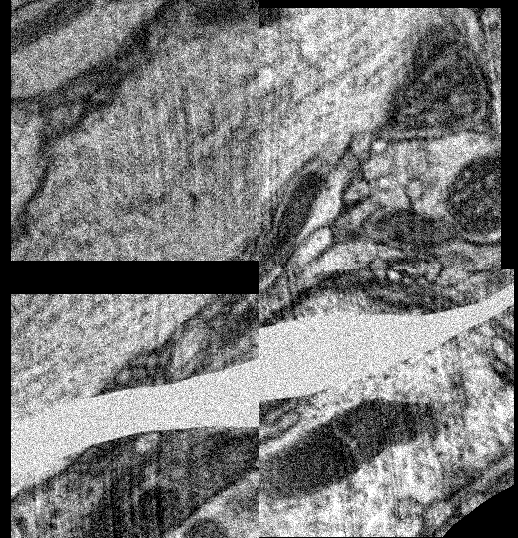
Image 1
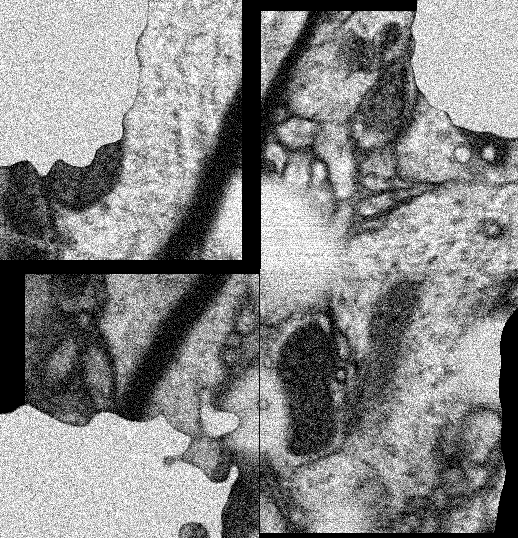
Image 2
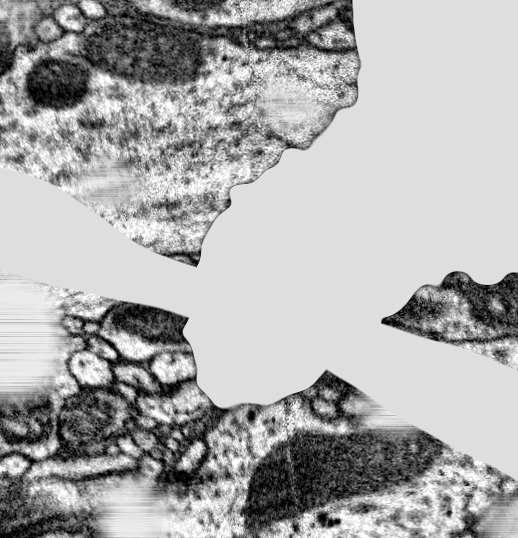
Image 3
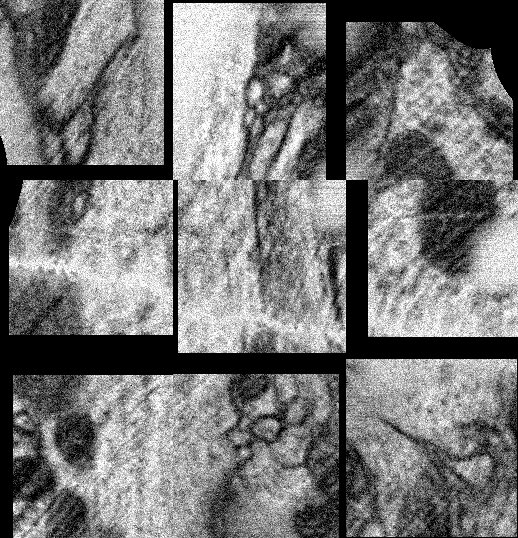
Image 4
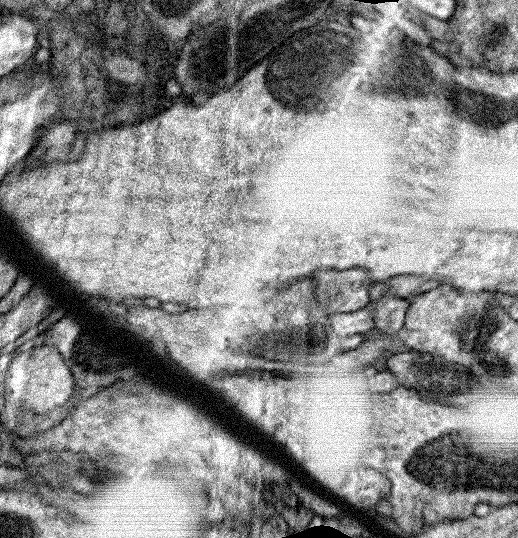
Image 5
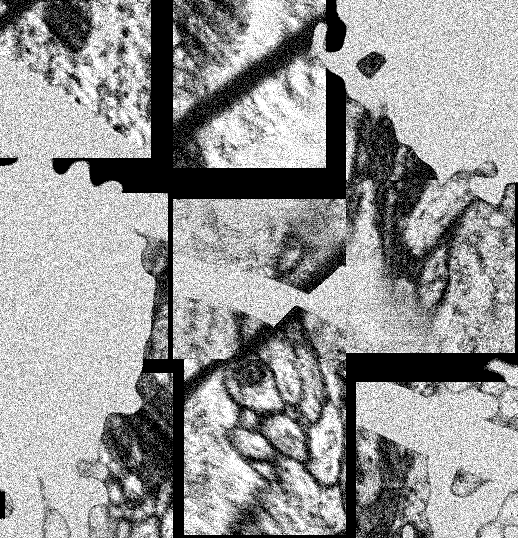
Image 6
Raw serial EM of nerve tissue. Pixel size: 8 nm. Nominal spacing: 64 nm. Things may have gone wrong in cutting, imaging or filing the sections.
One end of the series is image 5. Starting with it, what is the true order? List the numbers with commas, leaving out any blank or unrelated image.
5, 2, 6, 4, 3, 1

